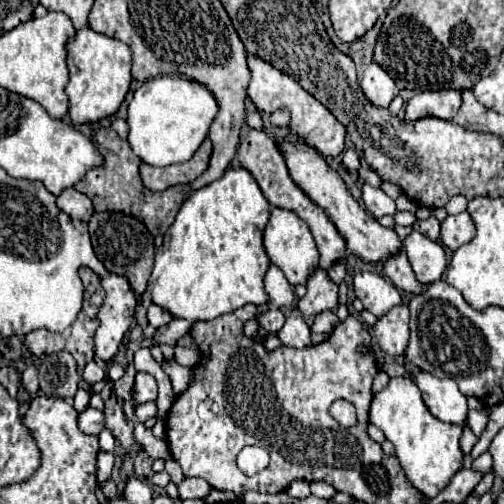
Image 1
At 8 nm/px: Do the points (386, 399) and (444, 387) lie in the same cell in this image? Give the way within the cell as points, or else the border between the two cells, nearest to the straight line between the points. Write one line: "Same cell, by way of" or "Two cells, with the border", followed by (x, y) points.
Two cells, with the border (390, 378), (411, 378), (421, 391), (425, 406), (427, 406), (429, 412), (435, 418), (438, 418), (441, 422), (464, 426)

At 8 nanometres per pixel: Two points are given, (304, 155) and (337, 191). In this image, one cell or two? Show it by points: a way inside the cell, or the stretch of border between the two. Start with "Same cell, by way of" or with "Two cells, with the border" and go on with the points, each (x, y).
Same cell, by way of (314, 177)

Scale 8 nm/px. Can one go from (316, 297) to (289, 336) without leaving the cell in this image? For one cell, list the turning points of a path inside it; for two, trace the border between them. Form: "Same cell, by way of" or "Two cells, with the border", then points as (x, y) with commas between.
Two cells, with the border (297, 307), (299, 309), (299, 312), (301, 312), (301, 314), (303, 315), (303, 318), (306, 320), (306, 323), (310, 327)

